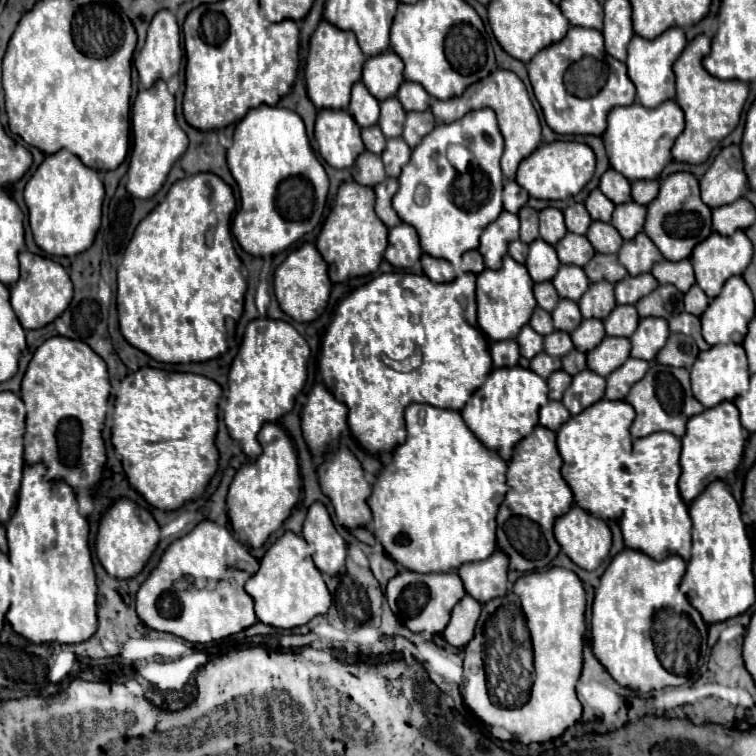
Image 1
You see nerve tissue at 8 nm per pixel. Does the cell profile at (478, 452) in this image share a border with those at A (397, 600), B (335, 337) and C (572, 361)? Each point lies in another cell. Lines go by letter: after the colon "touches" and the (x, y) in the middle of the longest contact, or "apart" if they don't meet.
A: touches (428, 572)
B: touches (424, 403)
C: apart

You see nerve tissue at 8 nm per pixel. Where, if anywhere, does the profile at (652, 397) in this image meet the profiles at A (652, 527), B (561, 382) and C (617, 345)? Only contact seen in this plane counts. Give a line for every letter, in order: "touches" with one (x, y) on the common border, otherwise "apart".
A: touches (659, 431)
B: apart
C: apart

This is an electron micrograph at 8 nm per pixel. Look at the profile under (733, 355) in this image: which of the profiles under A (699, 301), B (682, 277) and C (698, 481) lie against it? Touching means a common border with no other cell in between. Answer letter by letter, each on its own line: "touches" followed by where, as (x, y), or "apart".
A: apart
B: apart
C: touches (720, 403)

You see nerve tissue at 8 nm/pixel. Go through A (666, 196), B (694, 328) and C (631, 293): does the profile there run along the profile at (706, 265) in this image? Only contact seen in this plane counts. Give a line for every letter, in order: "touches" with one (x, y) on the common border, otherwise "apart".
A: touches (698, 243)
B: apart
C: apart

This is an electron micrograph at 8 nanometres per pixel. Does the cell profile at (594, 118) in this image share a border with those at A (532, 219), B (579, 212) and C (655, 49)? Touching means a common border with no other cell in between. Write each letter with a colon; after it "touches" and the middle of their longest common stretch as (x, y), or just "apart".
A: apart
B: apart
C: touches (631, 81)

